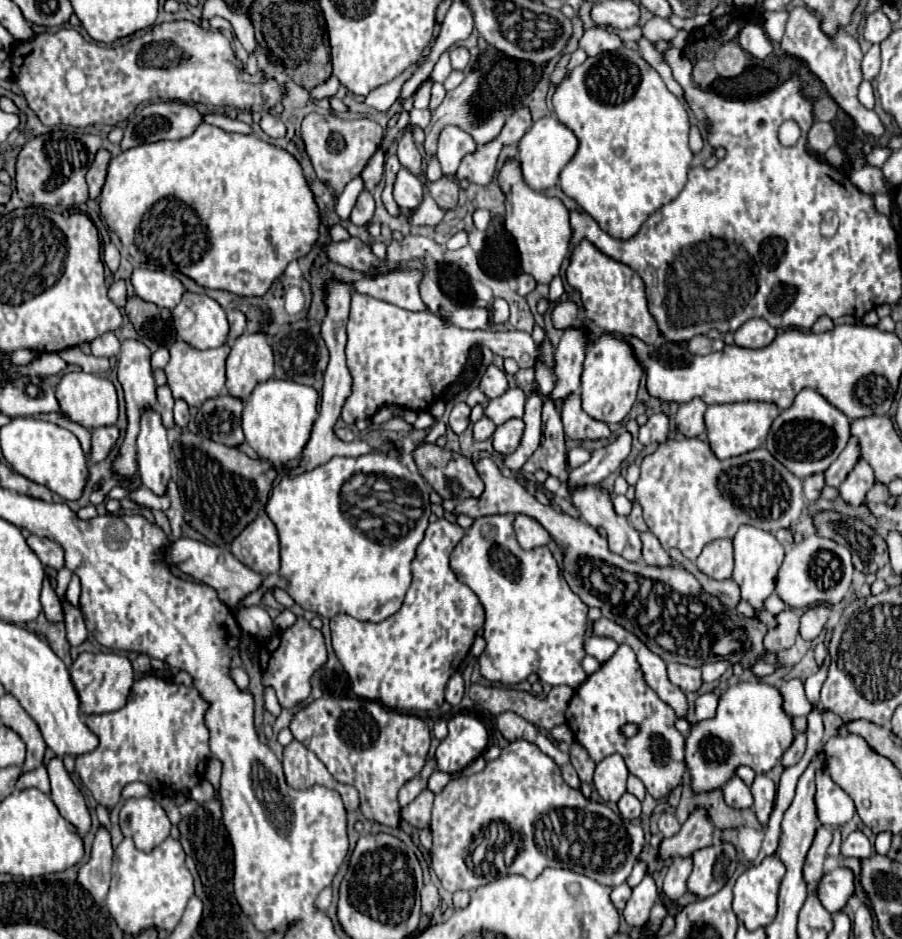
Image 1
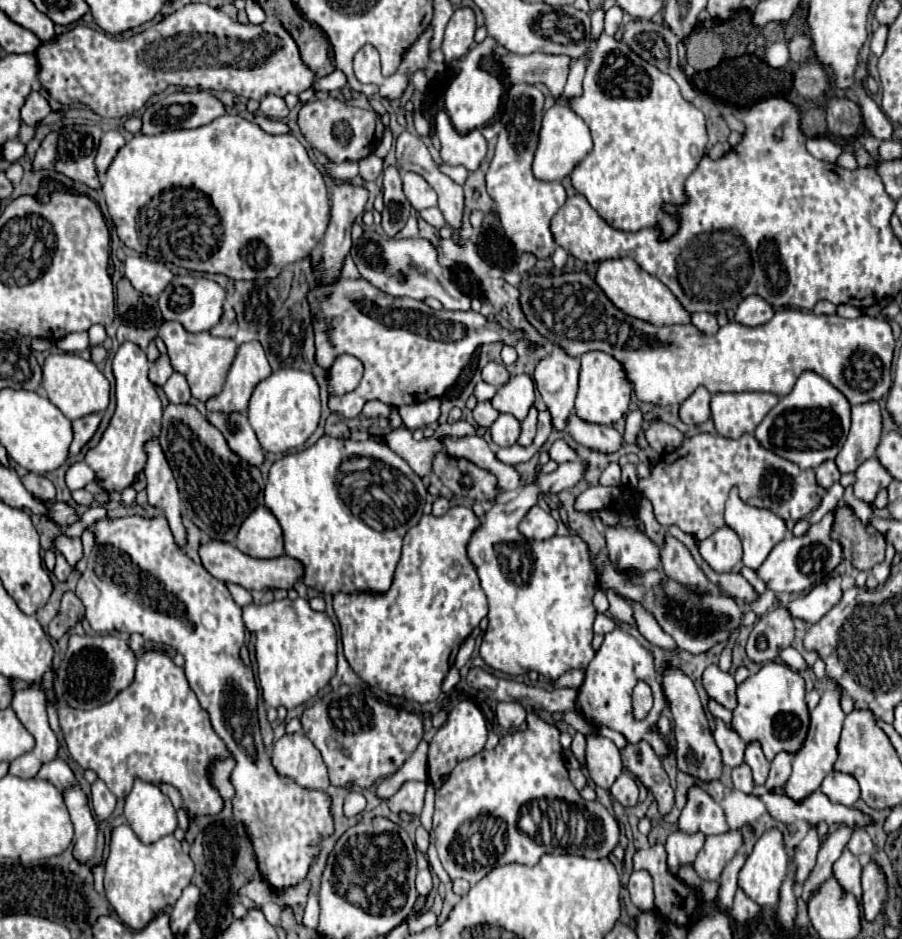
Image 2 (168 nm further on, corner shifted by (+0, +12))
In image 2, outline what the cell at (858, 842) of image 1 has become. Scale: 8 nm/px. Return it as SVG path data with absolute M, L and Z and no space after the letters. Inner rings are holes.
M857 828L857 830L853 832L847 848L849 848L855 856L871 856L873 850L875 850L875 844L873 844L873 840L869 838L869 834L867 834L865 830Z

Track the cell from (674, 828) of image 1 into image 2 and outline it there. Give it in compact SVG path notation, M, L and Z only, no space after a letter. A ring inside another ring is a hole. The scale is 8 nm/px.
M645 740L639 744L627 742L627 746L621 750L621 760L623 766L655 796L659 812L667 814L673 806L673 788L669 784L667 772L663 770L661 758L655 754L651 744Z

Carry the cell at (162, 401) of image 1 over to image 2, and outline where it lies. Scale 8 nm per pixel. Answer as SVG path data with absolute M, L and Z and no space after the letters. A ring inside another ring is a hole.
M161 354L161 356L151 364L149 380L151 380L153 384L161 384L161 386L163 386L171 374L173 374L173 368L171 368L169 356L167 356L167 354Z

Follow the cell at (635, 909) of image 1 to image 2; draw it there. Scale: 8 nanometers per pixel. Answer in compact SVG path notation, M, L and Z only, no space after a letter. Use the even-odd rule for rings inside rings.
M635 870L629 878L629 894L631 894L631 900L633 904L641 910L641 912L647 912L647 910L653 910L653 880L651 880L651 874L647 870Z

